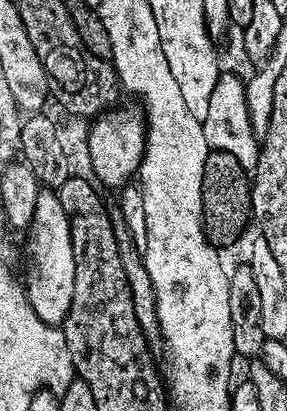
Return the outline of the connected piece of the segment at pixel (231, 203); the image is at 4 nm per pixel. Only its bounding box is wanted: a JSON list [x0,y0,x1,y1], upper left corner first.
[202,150,252,249]

